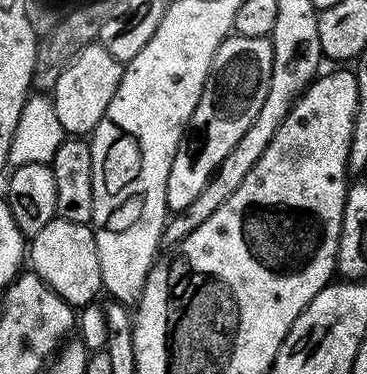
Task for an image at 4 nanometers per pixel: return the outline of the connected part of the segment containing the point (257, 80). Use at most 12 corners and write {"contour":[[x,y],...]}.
{"contour":[[271,37],[218,48],[166,176],[169,211],[206,188],[254,124]]}

